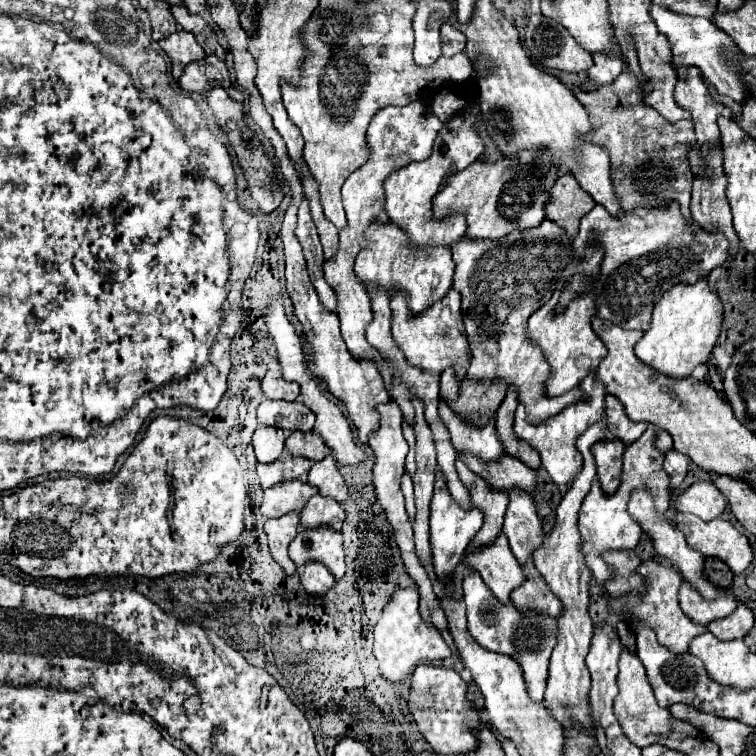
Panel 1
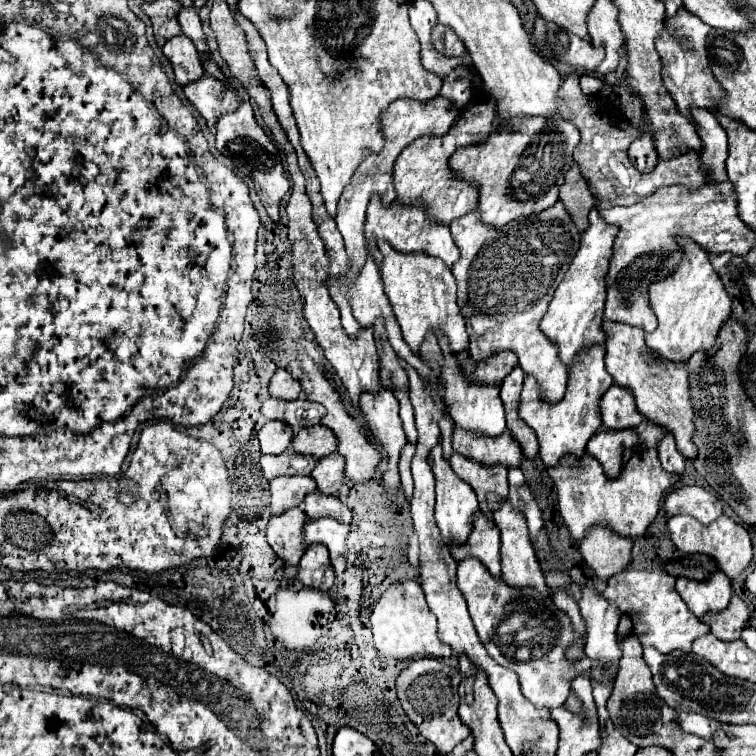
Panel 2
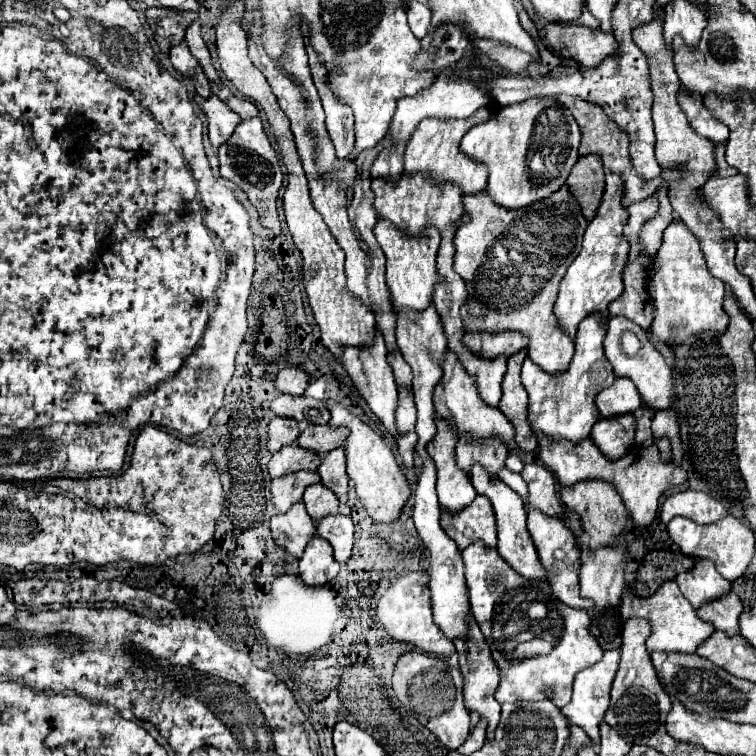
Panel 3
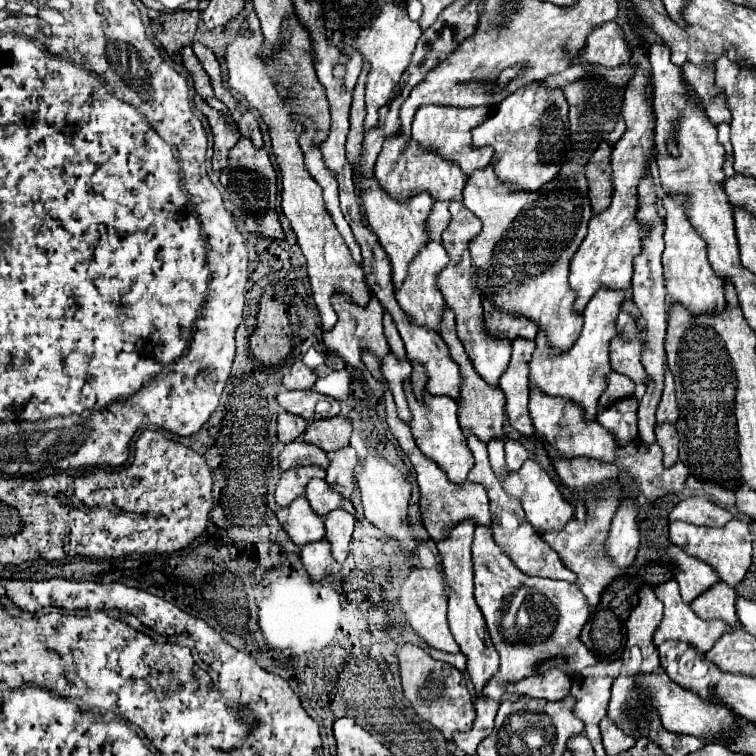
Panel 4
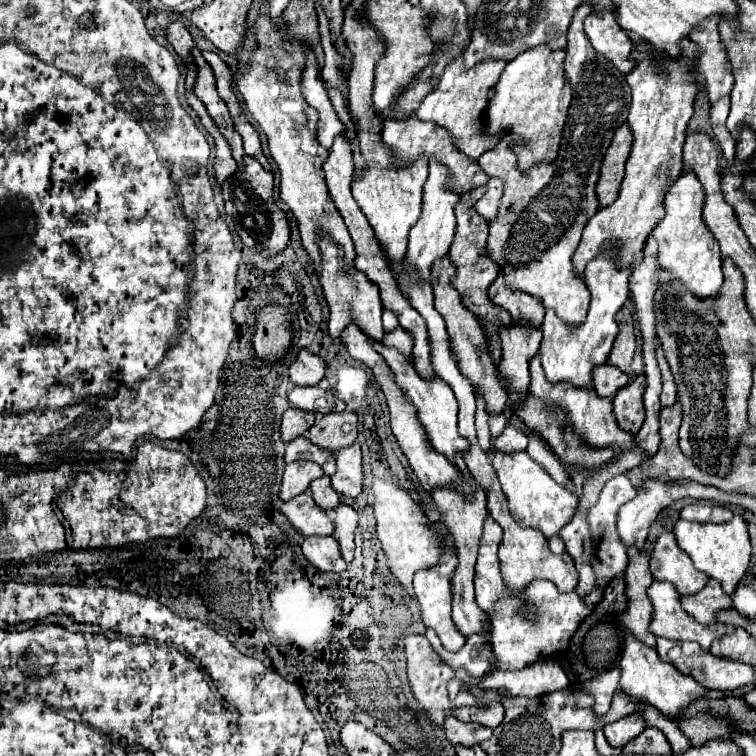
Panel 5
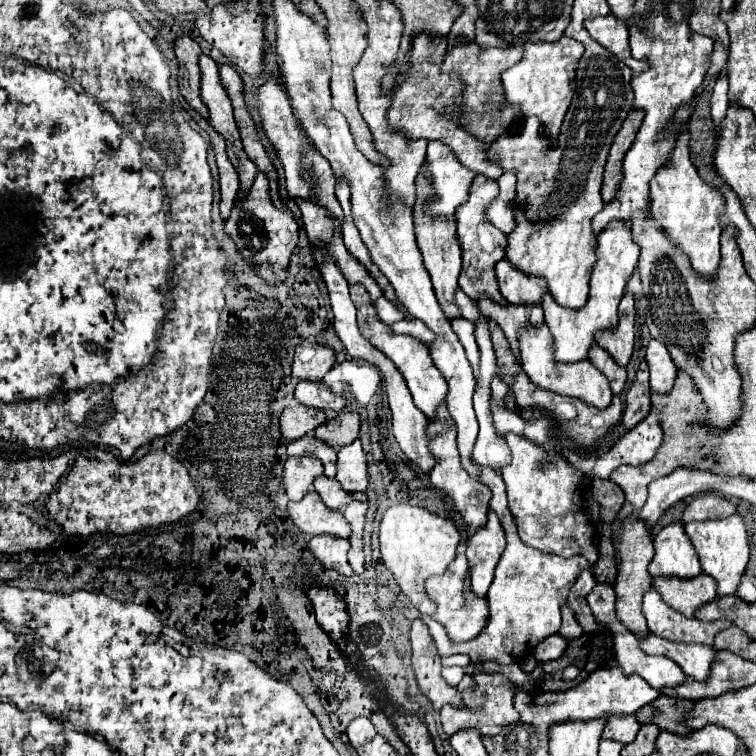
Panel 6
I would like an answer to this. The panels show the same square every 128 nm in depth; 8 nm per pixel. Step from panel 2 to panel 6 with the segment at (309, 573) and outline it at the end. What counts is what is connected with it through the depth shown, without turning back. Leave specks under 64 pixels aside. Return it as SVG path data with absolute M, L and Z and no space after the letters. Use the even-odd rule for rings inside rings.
M322 534L322 536L314 536L308 542L308 550L326 566L332 568L344 576L352 576L352 568L348 564L348 550L350 550L350 542L346 538L338 538L332 534Z

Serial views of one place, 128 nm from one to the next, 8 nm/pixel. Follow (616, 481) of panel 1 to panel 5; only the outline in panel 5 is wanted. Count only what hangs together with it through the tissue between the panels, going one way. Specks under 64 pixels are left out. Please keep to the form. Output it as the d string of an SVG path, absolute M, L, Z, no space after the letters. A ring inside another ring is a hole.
M638 374L630 384L626 384L614 398L614 416L624 432L636 434L644 422L642 394L646 390L646 376Z

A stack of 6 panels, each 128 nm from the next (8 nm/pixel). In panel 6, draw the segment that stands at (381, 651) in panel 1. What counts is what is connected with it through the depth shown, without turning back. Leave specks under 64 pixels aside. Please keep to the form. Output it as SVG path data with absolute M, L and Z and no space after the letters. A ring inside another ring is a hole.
M458 554L444 574L432 576L430 580L426 580L428 596L432 596L432 600L438 606L434 620L444 624L452 642L468 642L476 638L484 630L488 620L488 600L484 596L482 598L476 596L470 588L466 588L466 576L468 576L468 560L464 554Z

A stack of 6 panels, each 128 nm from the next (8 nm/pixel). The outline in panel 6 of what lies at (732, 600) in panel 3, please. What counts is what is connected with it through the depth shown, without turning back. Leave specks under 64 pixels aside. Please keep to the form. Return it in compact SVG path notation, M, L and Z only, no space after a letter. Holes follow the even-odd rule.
M704 572L690 580L682 580L676 576L658 576L654 580L654 586L670 608L688 618L692 618L702 604L716 598L716 582Z

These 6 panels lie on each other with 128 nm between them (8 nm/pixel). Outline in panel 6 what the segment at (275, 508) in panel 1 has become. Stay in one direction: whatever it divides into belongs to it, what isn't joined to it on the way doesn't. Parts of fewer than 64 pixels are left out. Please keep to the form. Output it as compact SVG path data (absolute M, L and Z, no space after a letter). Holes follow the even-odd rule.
M302 456L302 458L288 458L284 464L284 488L292 502L298 502L304 498L304 494L312 488L312 482L316 476L320 476L322 462L314 456Z

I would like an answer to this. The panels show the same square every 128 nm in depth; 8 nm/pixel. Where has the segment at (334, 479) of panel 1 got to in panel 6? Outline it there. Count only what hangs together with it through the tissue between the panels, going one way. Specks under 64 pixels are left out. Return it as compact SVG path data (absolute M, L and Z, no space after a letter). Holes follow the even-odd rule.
M360 440L338 450L338 474L336 480L348 492L364 492L368 488L366 456Z

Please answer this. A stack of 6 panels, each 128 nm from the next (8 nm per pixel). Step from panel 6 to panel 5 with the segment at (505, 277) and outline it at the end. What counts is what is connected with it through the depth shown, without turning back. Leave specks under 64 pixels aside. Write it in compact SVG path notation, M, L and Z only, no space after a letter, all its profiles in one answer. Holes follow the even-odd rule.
M500 272L498 278L494 280L494 284L488 290L490 300L496 302L498 306L506 308L512 314L512 320L526 320L532 326L540 326L544 320L544 306L540 298L534 298L526 292L518 292L518 290L510 290L506 286L504 274Z

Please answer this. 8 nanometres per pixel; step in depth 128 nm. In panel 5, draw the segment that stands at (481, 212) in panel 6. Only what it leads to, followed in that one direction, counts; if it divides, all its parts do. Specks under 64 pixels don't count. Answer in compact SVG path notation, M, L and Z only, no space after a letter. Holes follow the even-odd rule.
M478 186L472 188L472 192L466 192L460 200L460 204L456 206L456 234L454 234L454 242L450 246L450 260L456 264L456 276L454 276L454 288L460 292L462 296L462 304L474 312L480 320L490 322L492 326L488 326L488 330L498 330L500 324L510 324L512 318L508 316L508 310L496 306L490 298L488 298L488 288L490 284L496 280L498 276L498 264L486 256L486 238L488 238L488 222L474 210L474 204L486 194L486 186Z

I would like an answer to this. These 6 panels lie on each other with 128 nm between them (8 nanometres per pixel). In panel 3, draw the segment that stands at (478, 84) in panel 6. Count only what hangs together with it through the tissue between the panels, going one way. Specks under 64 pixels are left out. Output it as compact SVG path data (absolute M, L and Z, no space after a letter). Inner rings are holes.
M476 110L472 118L466 120L438 120L438 118L426 118L422 120L422 128L418 126L412 134L412 140L408 142L406 148L406 158L404 158L404 170L432 170L436 182L456 182L460 184L464 194L476 194L480 190L486 189L488 171L484 164L478 164L470 160L466 154L460 152L460 140L462 136L476 124L482 124L490 118L488 110Z

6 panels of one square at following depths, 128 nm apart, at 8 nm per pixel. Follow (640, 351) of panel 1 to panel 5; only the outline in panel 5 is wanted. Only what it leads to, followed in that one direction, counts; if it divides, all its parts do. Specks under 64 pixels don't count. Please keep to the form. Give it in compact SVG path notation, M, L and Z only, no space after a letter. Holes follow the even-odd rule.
M682 168L680 178L668 188L664 196L664 210L666 216L654 226L652 234L658 242L658 262L662 268L672 272L690 292L694 292L698 298L710 298L716 296L722 286L722 256L718 240L712 236L708 226L702 218L704 208L704 188L696 180L694 172L688 168Z

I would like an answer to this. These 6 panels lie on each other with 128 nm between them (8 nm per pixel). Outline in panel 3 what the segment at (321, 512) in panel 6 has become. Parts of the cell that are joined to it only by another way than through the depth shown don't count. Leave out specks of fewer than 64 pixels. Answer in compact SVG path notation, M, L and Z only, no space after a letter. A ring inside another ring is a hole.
M302 502L292 504L292 508L284 514L274 514L270 528L276 544L296 558L302 556L306 544L316 536L316 522L310 518Z

